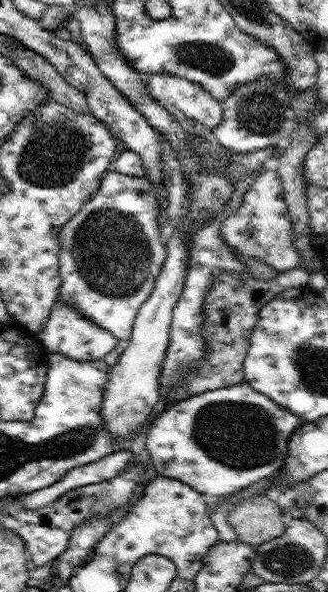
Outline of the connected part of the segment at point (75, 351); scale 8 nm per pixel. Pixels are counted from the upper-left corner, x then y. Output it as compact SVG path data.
M59 298L53 305L43 329L37 333L37 337L50 353L62 353L75 361L103 360L105 355L113 351L119 343L112 333L97 325L90 317L79 313L76 307L61 302Z

